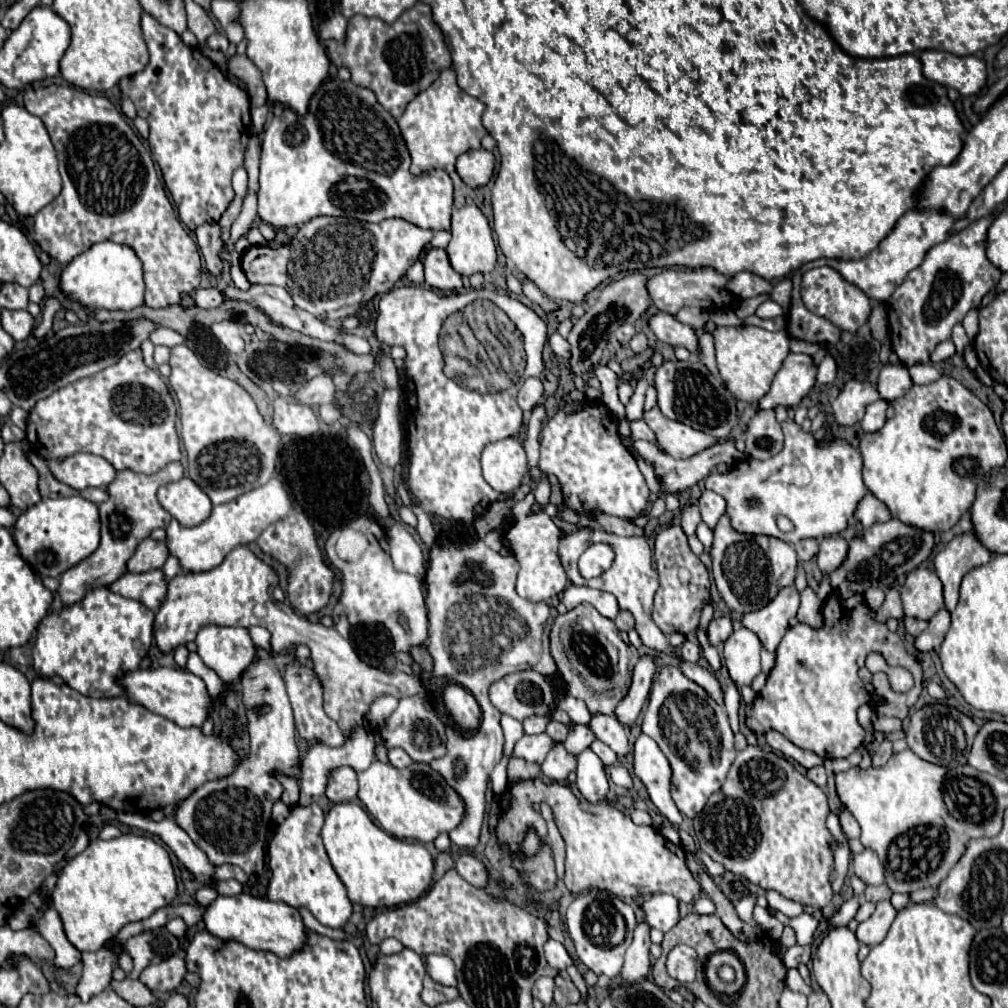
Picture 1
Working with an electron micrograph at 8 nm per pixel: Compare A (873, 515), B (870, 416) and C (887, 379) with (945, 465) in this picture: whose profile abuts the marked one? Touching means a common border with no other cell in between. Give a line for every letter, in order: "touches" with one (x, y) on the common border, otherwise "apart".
A: touches (882, 503)
B: touches (876, 430)
C: touches (901, 395)

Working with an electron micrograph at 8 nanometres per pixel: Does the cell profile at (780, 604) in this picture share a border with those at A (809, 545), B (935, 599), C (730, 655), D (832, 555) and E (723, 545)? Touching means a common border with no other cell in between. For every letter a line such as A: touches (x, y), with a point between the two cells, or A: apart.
A: apart
B: apart
C: touches (755, 634)
D: apart
E: touches (767, 603)

